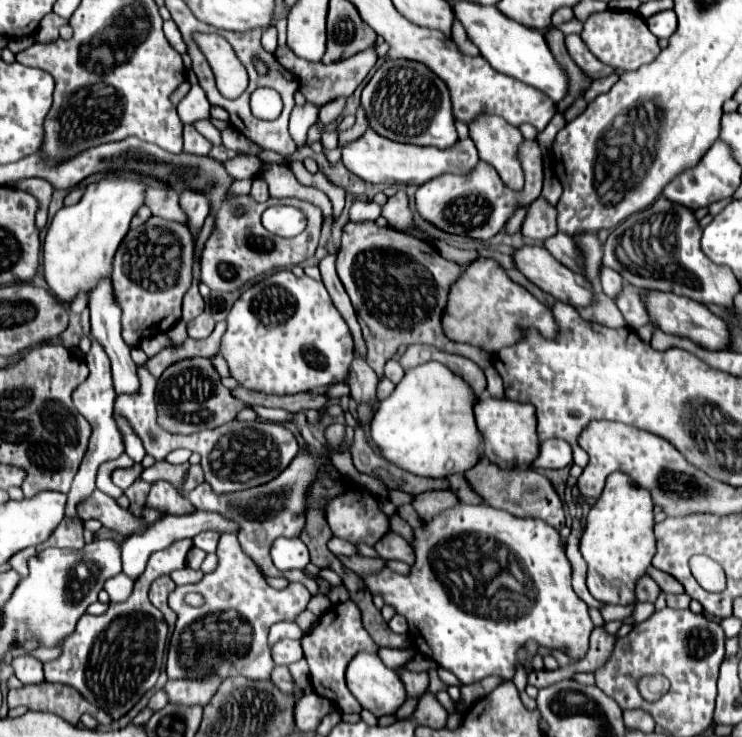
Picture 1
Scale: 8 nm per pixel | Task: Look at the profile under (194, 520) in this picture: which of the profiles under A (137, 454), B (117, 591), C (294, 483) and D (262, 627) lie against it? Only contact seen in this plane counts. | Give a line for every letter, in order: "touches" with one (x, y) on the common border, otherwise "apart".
A: apart
B: touches (128, 576)
C: touches (224, 516)
D: touches (229, 533)

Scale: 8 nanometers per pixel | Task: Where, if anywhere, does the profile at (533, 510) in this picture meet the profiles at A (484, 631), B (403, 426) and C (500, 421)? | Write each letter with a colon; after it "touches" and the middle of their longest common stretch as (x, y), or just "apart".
A: touches (521, 516)
B: touches (475, 462)
C: touches (497, 464)

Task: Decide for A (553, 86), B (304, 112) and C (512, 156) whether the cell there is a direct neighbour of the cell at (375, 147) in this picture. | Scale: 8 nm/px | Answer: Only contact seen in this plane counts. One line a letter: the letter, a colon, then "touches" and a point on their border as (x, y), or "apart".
A: apart
B: apart
C: touches (475, 147)

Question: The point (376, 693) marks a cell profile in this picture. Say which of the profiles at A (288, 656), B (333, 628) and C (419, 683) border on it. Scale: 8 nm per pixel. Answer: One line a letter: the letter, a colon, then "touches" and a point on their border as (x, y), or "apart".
A: apart
B: touches (345, 676)
C: touches (403, 683)

